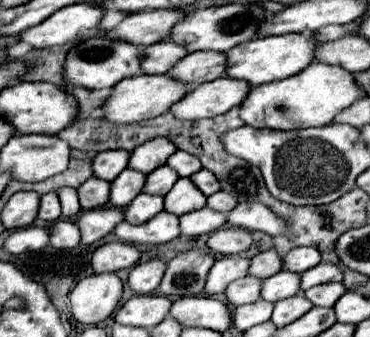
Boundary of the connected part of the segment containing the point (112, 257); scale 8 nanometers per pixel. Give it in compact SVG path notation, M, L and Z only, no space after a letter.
M105 243L93 251L93 271L109 273L133 267L139 261L139 251L131 243Z

